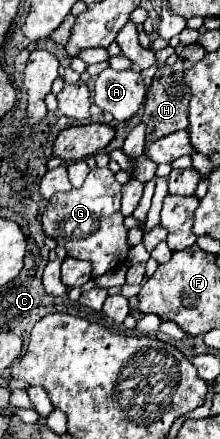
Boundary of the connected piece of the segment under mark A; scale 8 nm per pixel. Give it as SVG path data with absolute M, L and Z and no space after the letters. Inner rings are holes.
M104 69L94 83L94 103L116 121L128 121L136 115L146 97L146 85L140 73Z

